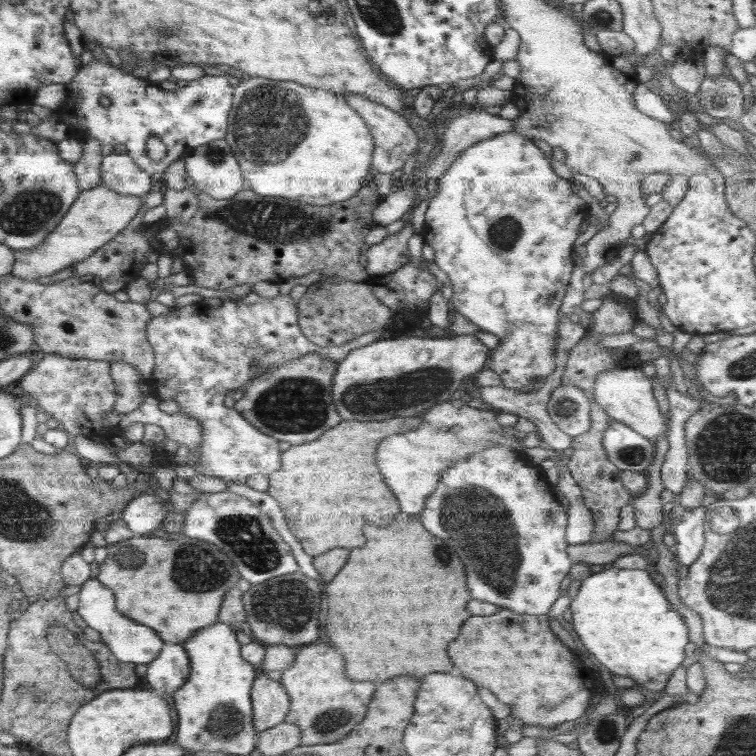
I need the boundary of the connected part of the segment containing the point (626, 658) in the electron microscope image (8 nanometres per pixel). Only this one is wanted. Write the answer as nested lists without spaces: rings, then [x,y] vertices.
[[[613,566],[598,573],[592,573],[590,576],[588,576],[588,578],[585,578],[583,581],[581,581],[578,594],[573,597],[569,608],[572,611],[572,618],[570,619],[570,622],[572,623],[574,630],[578,632],[580,640],[584,642],[584,646],[588,648],[588,652],[596,656],[598,664],[600,664],[606,674],[627,676],[636,682],[636,686],[646,690],[648,693],[655,696],[662,694],[662,691],[666,688],[666,683],[668,680],[670,680],[672,673],[674,670],[676,670],[676,668],[681,666],[680,664],[685,658],[684,650],[686,648],[686,644],[689,642],[688,628],[687,624],[685,624],[685,620],[680,617],[680,614],[677,614],[672,609],[669,600],[664,594],[663,588],[660,587],[656,581],[652,580],[652,577],[650,577],[648,572],[640,569],[623,569]]]

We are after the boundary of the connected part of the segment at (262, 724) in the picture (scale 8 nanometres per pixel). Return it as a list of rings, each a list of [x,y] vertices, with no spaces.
[[[267,673],[257,674],[251,688],[252,720],[259,733],[285,721],[290,710],[290,697],[280,681],[272,680]]]

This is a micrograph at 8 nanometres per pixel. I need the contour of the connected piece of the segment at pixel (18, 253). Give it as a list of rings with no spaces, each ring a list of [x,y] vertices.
[[[101,182],[98,186],[84,191],[84,194],[80,194],[80,202],[76,202],[72,210],[68,209],[68,218],[60,222],[60,230],[56,230],[56,234],[52,234],[48,242],[44,241],[44,246],[36,246],[30,250],[13,250],[14,264],[10,273],[15,278],[34,282],[69,268],[78,261],[83,261],[86,257],[92,256],[96,249],[103,248],[108,241],[119,236],[142,206],[141,197],[118,194]]]

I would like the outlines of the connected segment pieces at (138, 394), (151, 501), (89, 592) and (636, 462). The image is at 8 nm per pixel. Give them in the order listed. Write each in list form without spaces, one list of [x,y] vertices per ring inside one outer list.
[[[116,361],[110,363],[111,377],[117,390],[117,399],[113,410],[119,413],[129,413],[136,410],[144,398],[142,393],[142,375],[130,363]]]
[[[145,492],[136,496],[122,512],[122,521],[134,536],[162,529],[162,522],[168,513],[162,506],[165,499]]]
[[[89,577],[82,584],[78,595],[78,616],[88,627],[100,632],[101,642],[111,649],[117,659],[125,663],[148,664],[158,657],[165,642],[153,628],[121,616],[116,610],[116,602],[110,588],[104,586],[97,578]]]
[[[610,420],[610,426],[602,438],[602,445],[608,460],[621,471],[645,474],[648,466],[654,462],[654,441],[644,438],[630,426],[616,420]]]

